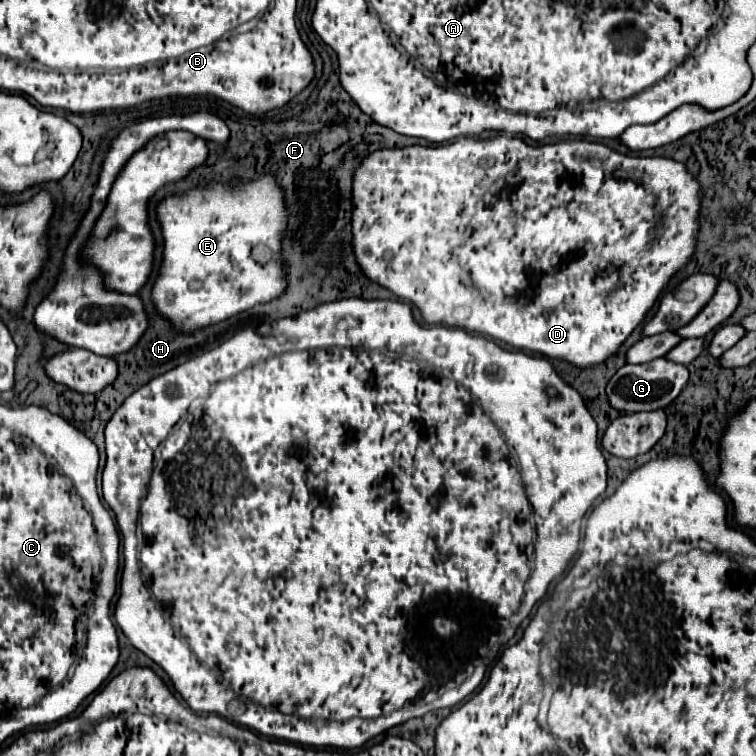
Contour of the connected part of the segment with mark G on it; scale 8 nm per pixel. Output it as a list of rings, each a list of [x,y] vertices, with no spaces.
[[[657,358],[639,366],[625,364],[613,374],[613,378],[605,388],[607,402],[611,408],[619,412],[629,412],[629,414],[641,412],[641,410],[659,410],[671,404],[679,396],[687,380],[689,380],[689,370],[683,364],[669,362],[667,358]]]

